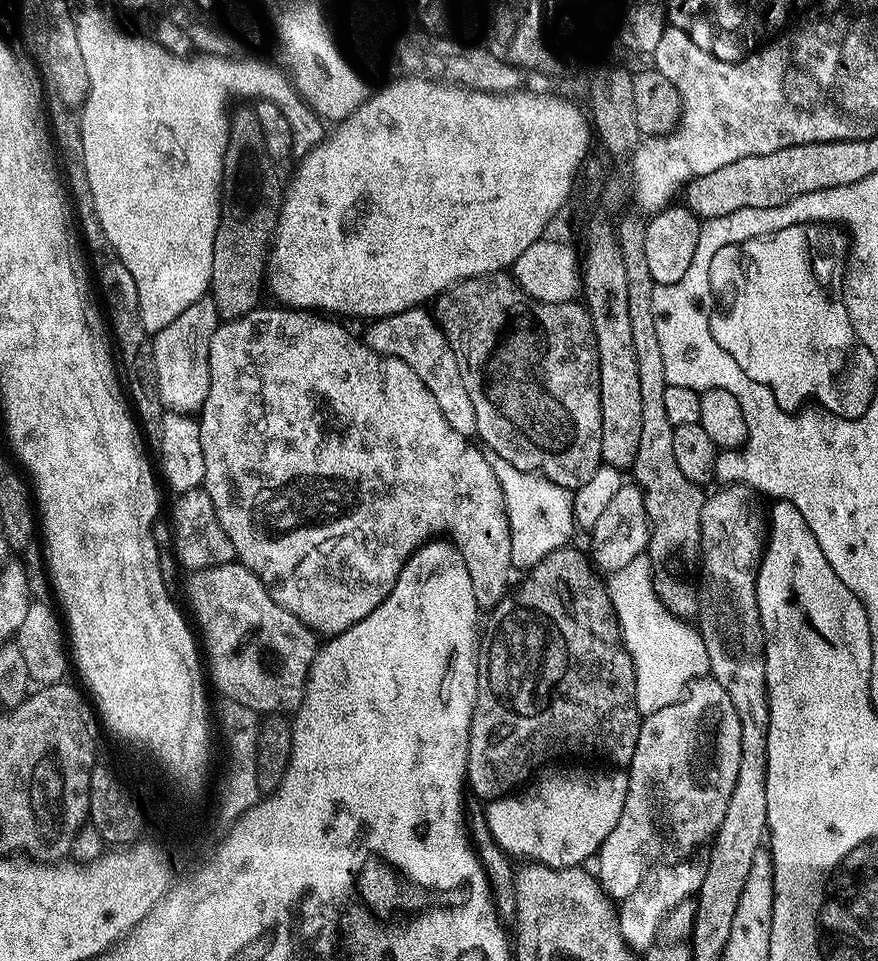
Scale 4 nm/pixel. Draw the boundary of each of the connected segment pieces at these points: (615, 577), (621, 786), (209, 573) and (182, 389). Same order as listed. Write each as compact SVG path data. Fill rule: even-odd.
M634 559L628 565L611 573L610 595L616 617L621 625L623 643L632 644L628 648L627 655L634 662L636 671L636 705L641 712L653 713L678 703L680 697L688 691L688 686L693 684L698 677L688 676L688 684L680 684L680 688L672 688L668 681L670 670L662 670L662 666L658 666L658 654L666 654L668 648L676 647L678 629L681 627L682 620L665 606L658 592L652 589L648 568L640 563L639 559ZM655 624L656 634L652 636L652 627ZM656 644L665 644L668 648L656 648ZM671 689L674 690L674 694L666 695Z
M623 771L621 772L556 772L553 776L541 775L535 781L536 789L533 792L521 791L519 794L509 794L501 796L498 800L487 801L488 808L488 830L487 835L496 841L496 845L503 850L509 857L524 856L520 858L529 858L531 861L550 865L552 868L575 868L583 865L584 860L588 860L597 855L600 847L606 842L606 838L610 834L610 830L614 830L614 826L618 826L618 818L622 818L622 810L626 806L626 798L628 797L628 778Z
M242 563L197 568L189 576L192 577L188 580L188 604L196 615L195 627L198 632L200 627L199 635L206 653L206 672L211 683L212 680L216 683L216 688L225 696L225 701L241 704L243 708L252 709L253 713L295 713L304 697L304 688L308 685L308 671L316 657L317 633L309 630L298 618L294 618L290 610L278 606L264 583Z
M210 296L200 298L162 331L155 333L152 353L158 374L160 400L165 409L196 414L204 407L210 390L210 340L222 321Z

